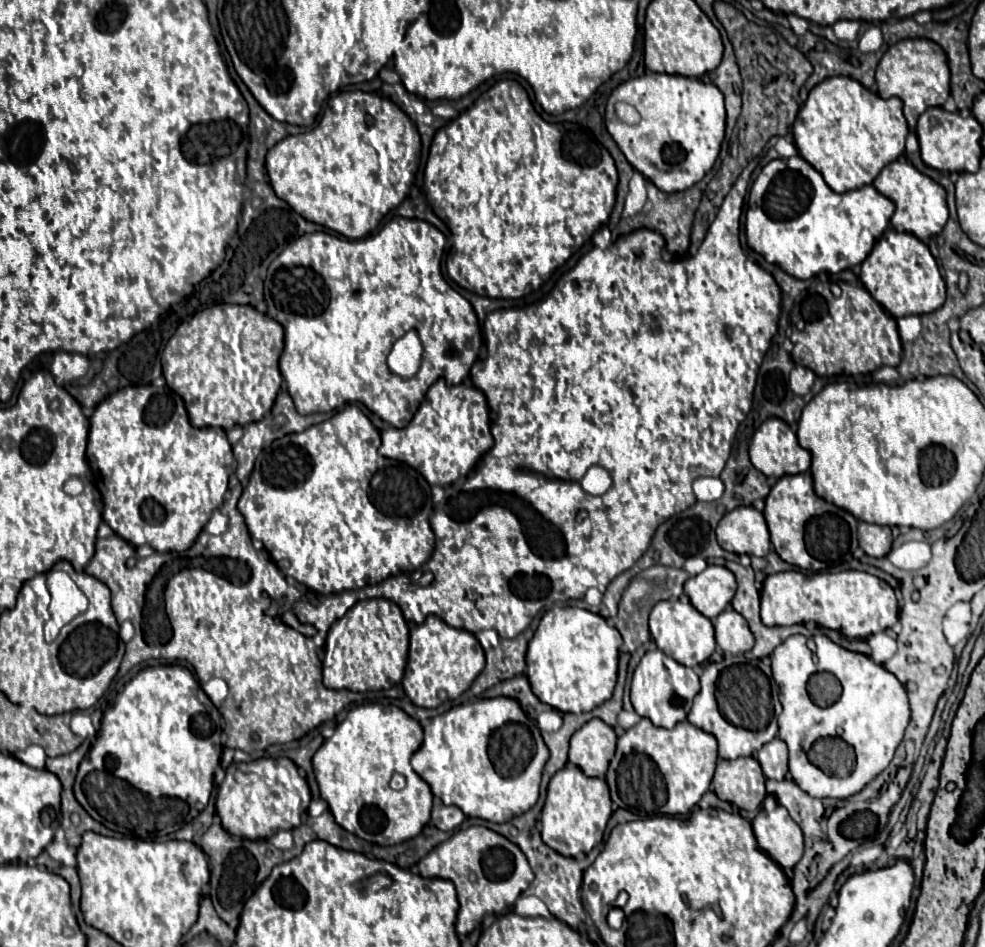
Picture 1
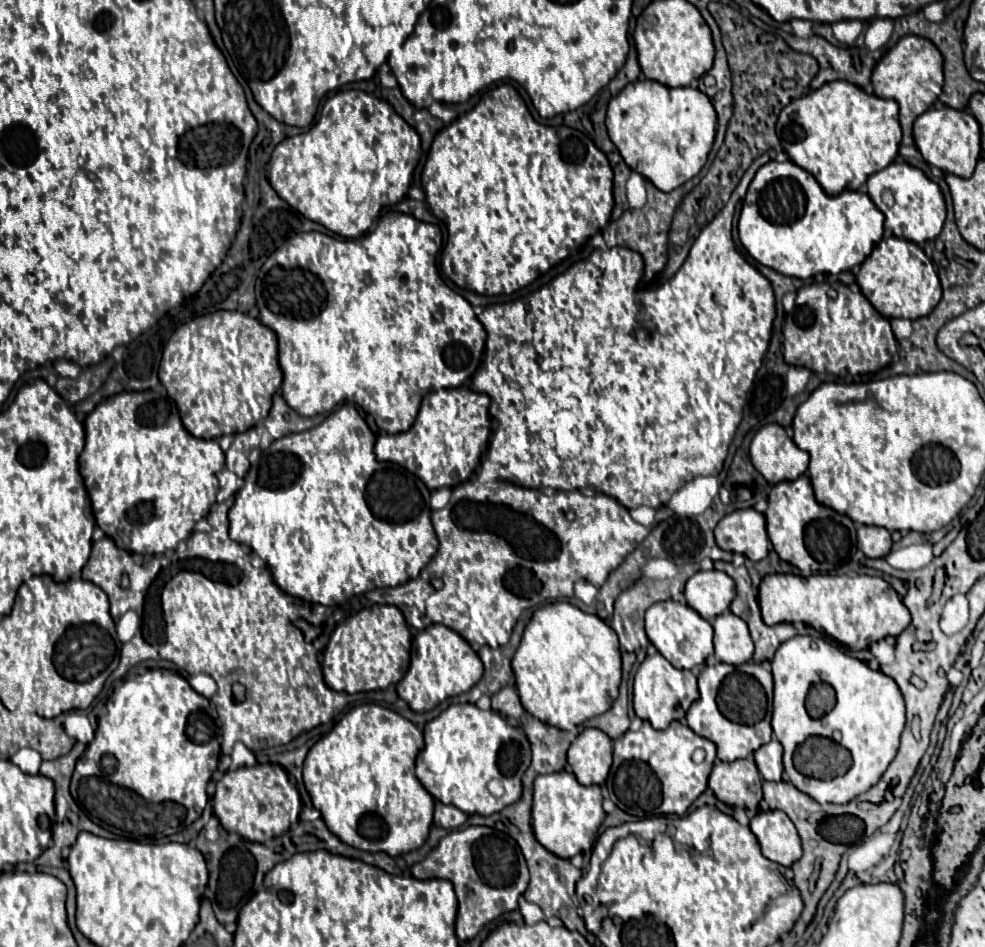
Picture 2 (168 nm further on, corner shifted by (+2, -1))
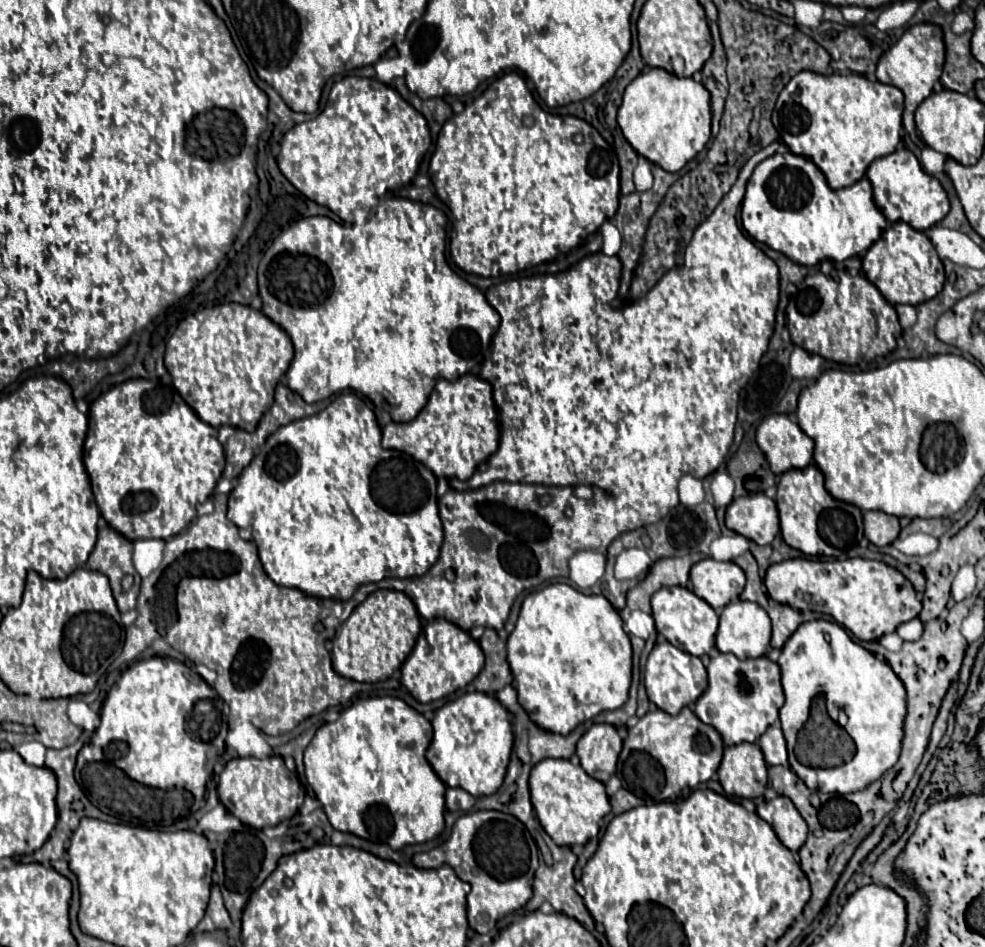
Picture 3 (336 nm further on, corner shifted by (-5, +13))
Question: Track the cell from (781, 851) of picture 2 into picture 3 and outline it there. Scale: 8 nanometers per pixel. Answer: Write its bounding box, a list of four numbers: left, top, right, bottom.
[757,797,807,851]

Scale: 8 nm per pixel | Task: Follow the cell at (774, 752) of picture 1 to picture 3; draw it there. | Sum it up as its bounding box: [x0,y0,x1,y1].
[759,723,789,767]

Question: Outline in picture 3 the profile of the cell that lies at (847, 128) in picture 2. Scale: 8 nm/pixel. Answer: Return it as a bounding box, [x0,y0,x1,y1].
[771,71,903,191]

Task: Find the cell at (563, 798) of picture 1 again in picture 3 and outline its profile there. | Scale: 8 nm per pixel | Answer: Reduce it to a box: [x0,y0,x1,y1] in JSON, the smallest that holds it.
[529,759,611,845]

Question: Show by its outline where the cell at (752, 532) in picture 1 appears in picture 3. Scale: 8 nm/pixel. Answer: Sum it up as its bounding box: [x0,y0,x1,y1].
[725,493,779,545]

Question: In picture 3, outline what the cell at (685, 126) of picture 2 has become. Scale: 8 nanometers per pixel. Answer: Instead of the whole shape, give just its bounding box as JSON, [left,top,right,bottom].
[617,67,711,171]

